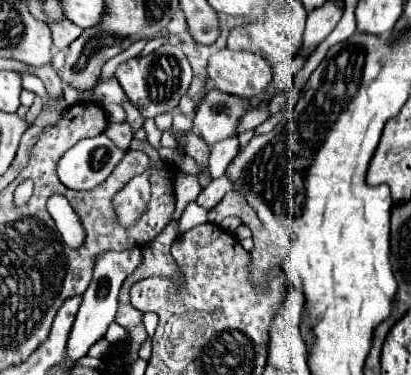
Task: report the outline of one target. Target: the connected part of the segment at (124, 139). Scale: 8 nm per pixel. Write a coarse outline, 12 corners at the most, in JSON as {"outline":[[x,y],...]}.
{"outline":[[129,123],[107,125],[105,135],[123,151],[133,141]]}

